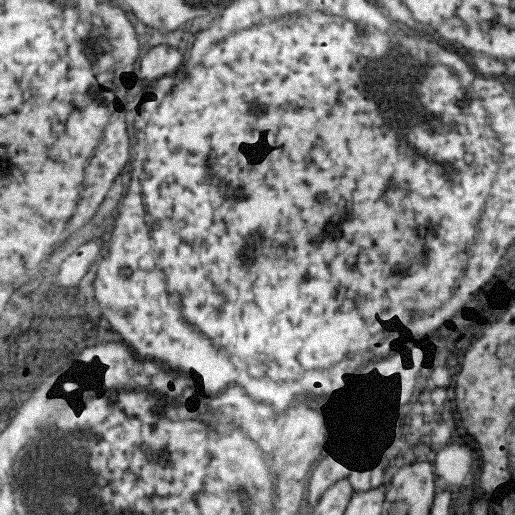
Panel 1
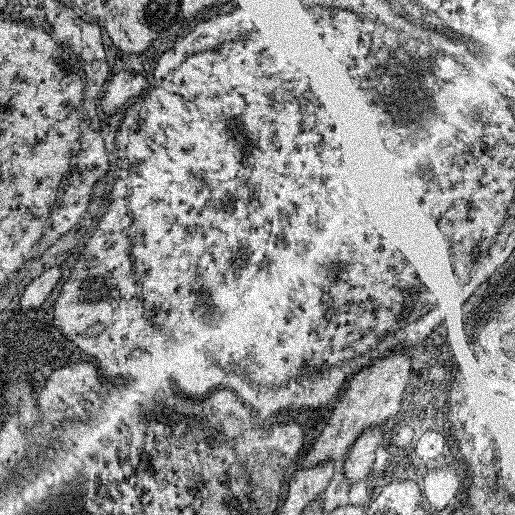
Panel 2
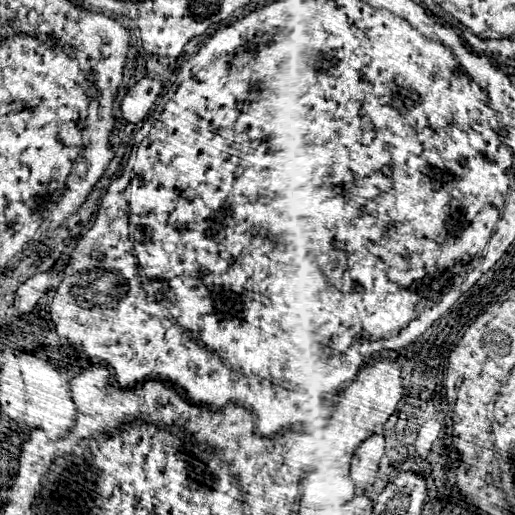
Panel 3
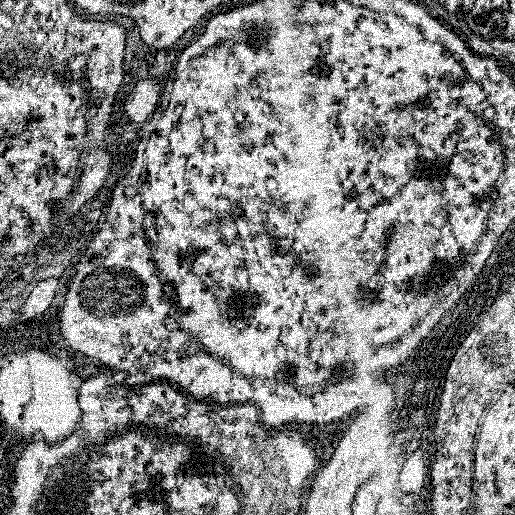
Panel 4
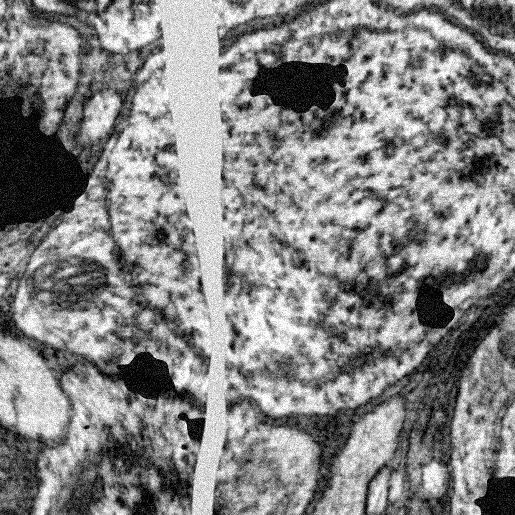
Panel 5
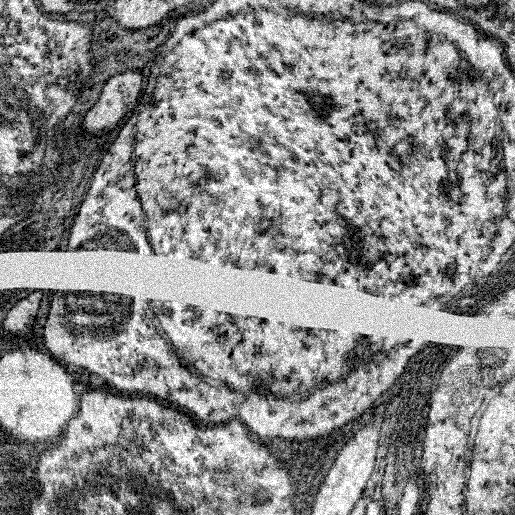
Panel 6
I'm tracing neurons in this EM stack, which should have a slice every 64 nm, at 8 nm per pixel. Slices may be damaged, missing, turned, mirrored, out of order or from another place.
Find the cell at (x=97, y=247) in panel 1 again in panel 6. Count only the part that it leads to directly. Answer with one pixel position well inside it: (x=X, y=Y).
(x=21, y=318)

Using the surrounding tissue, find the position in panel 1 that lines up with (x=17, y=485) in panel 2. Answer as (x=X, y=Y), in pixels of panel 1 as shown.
(x=31, y=462)

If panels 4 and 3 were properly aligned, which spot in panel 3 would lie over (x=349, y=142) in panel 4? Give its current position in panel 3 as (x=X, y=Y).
(x=349, y=133)

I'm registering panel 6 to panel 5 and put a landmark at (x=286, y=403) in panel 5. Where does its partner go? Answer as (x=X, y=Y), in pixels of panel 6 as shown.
(x=272, y=424)

